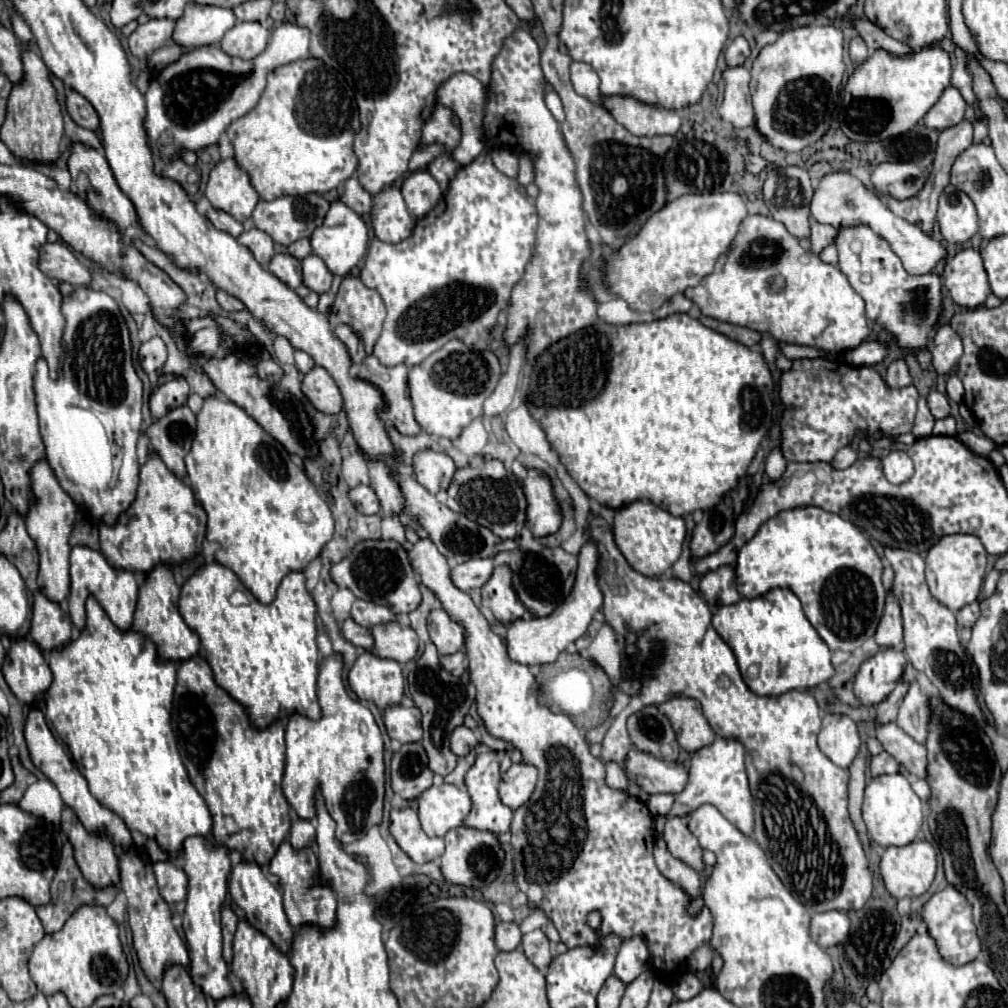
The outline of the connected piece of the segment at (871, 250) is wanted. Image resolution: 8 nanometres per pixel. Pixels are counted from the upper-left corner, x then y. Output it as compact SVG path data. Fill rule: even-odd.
M868 227L842 229L836 237L840 271L848 277L852 289L866 303L866 317L884 325L890 331L902 349L924 349L930 345L934 335L934 325L940 315L940 297L942 297L942 281L938 275L918 275L910 277L898 255L890 251L888 243L878 237Z

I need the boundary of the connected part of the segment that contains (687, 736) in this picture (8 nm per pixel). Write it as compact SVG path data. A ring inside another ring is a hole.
M672 697L666 703L660 703L658 709L674 723L676 739L682 749L694 753L714 741L714 731L708 725L702 705L696 699L688 697Z

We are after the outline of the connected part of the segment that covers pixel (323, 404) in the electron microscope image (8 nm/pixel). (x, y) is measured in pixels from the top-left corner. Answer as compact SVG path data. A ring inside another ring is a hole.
M314 367L304 375L302 393L322 413L340 413L344 405L338 385L334 383L334 379L328 375L324 367Z

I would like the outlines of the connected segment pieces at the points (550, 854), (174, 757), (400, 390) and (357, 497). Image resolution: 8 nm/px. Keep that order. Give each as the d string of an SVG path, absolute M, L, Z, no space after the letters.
M430 539L418 541L412 545L410 555L414 559L414 567L420 573L422 583L434 591L434 595L442 601L444 609L450 617L464 625L466 629L466 655L468 655L468 671L470 681L476 687L476 705L478 715L482 717L488 733L496 739L502 739L514 745L522 753L522 763L534 765L538 769L538 785L526 805L514 811L512 819L512 847L516 857L522 861L522 875L516 879L520 891L526 893L528 905L532 909L542 909L554 923L560 933L564 945L572 947L598 947L598 935L586 925L586 915L592 909L602 913L602 937L618 935L622 941L628 941L636 935L642 935L654 965L654 975L674 985L682 973L686 971L686 959L702 945L710 945L714 919L706 907L700 913L690 915L688 907L692 903L692 895L688 895L682 887L666 879L652 857L654 833L652 833L652 813L646 803L630 797L626 791L612 789L606 785L604 763L596 759L584 735L576 729L564 713L550 713L546 707L540 707L536 701L536 679L526 665L514 663L508 659L506 645L502 637L498 637L488 621L480 615L470 595L458 591L450 581L450 567L444 555L434 547Z
M94 597L86 601L86 615L86 629L80 637L60 651L56 649L48 653L48 665L54 681L46 691L46 721L74 755L88 781L90 793L102 805L120 815L130 831L138 831L148 839L154 839L170 859L176 859L186 837L196 835L206 839L212 833L212 815L188 779L170 725L176 665L172 661L160 661L154 643L144 635L136 631L122 633L116 629Z
M368 355L362 361L362 367L356 373L356 377L380 389L384 405L378 409L378 415L382 421L392 423L394 429L398 429L402 435L420 433L420 425L416 423L414 413L412 413L406 365L386 367L378 361L378 357Z
M356 485L350 489L350 501L356 505L356 509L364 515L374 515L380 511L380 501L372 487L368 485Z

